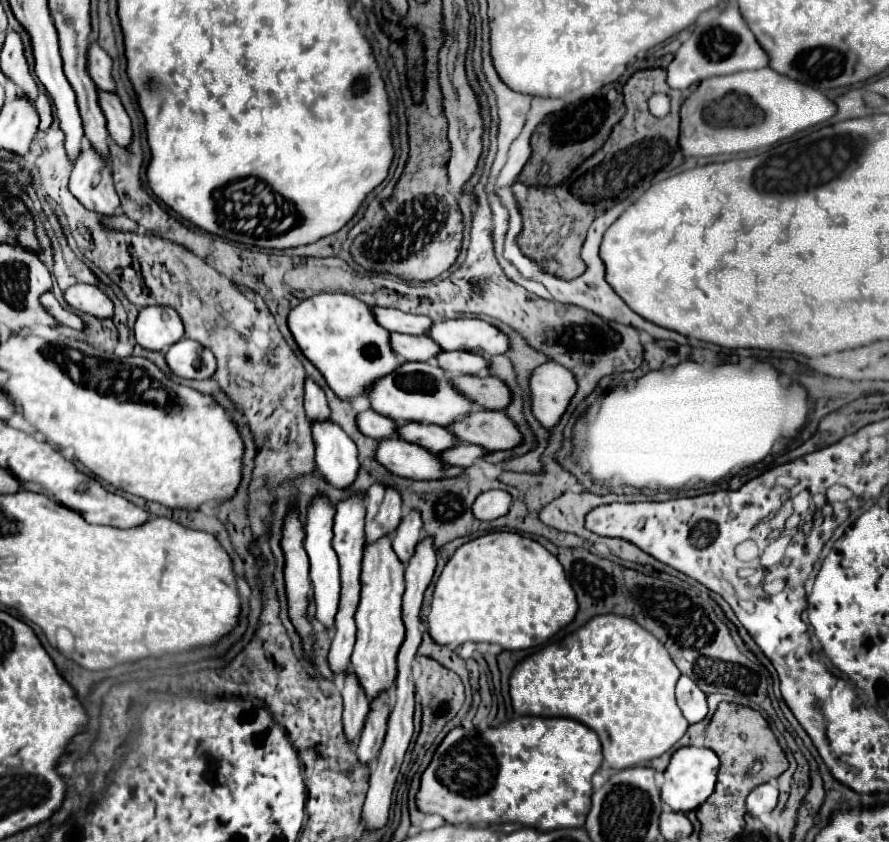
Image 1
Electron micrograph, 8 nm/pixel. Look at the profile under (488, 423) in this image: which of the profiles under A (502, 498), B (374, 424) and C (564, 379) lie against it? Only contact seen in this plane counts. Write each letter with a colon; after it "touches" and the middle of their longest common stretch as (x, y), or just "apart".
A: apart
B: apart
C: apart

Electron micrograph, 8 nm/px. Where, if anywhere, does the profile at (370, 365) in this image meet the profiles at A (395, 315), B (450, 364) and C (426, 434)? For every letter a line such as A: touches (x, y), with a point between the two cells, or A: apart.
A: touches (379, 323)
B: apart
C: apart

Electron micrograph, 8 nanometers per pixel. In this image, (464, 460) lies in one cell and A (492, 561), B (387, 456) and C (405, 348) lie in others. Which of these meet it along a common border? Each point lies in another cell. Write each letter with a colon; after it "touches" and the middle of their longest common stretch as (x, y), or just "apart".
A: apart
B: touches (450, 464)
C: apart

